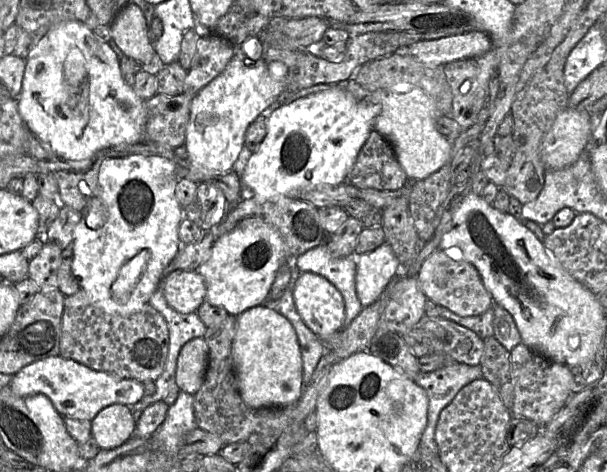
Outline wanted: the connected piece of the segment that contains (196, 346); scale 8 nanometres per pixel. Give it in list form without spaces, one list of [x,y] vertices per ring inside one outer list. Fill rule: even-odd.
[[[203,337],[191,339],[182,347],[176,368],[176,384],[181,391],[195,394],[201,388],[209,361],[209,348]]]

